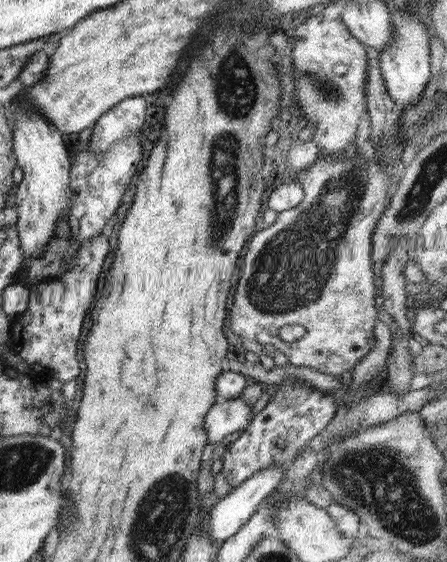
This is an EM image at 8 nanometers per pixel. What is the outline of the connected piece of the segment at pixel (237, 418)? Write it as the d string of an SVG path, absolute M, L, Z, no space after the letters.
M242 397L212 404L204 422L209 443L220 444L226 435L248 425L252 419L250 410Z

